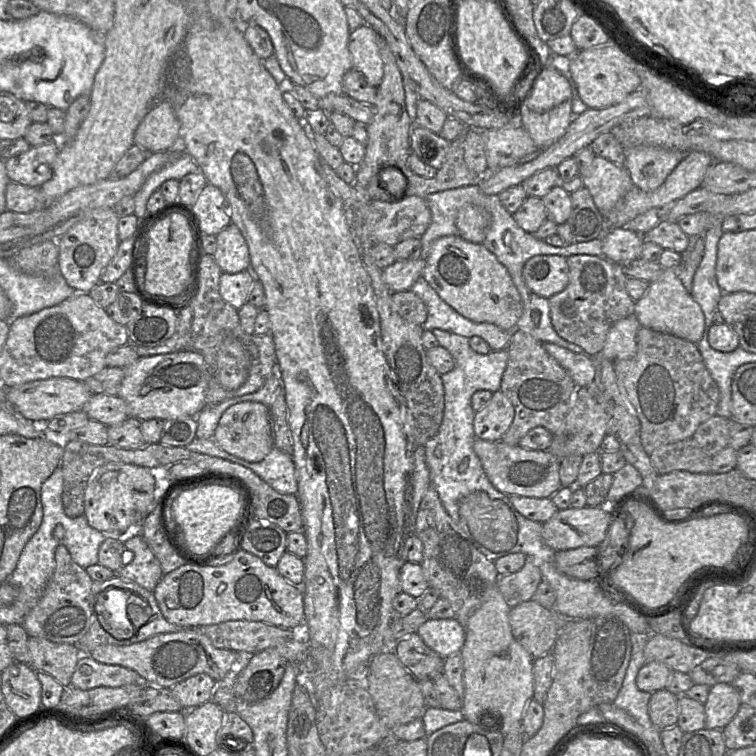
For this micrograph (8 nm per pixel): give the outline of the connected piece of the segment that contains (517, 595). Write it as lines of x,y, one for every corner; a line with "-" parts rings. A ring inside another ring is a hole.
526,556
523,567
517,572
500,576
497,586
506,603
513,608
532,599
541,581
540,569
533,563
531,557

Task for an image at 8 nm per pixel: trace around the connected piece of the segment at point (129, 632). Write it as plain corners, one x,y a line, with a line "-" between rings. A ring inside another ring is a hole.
109,588
97,596
94,612
104,630
118,640
131,638
135,634
127,612
127,599
139,599
133,592

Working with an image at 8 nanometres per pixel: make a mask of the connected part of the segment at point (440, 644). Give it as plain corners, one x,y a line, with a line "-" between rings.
457,618
428,619
417,630
424,643
443,658
460,653
465,627

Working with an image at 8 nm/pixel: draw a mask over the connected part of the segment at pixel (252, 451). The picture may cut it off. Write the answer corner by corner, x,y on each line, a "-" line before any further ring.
251,401
230,406
222,414
213,439
229,454
251,463
262,461
274,447
269,407
263,403

